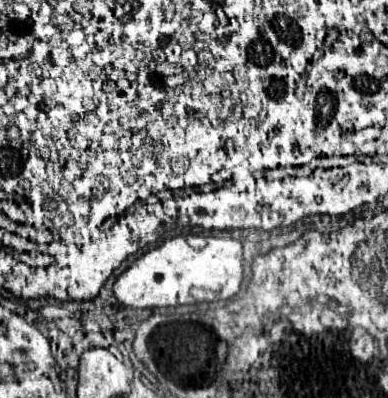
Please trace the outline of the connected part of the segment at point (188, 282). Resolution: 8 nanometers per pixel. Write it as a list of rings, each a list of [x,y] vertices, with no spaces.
[[[184,235],[164,241],[160,247],[138,257],[114,283],[114,297],[136,309],[176,307],[202,301],[230,299],[240,291],[244,277],[242,243],[232,237],[206,237],[206,247],[194,251]]]

